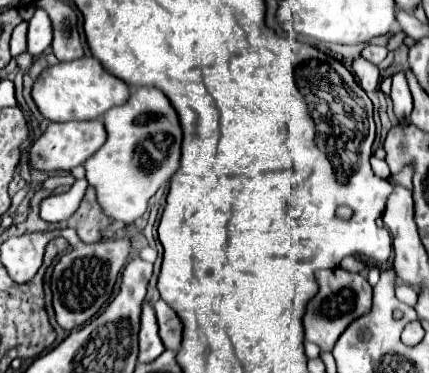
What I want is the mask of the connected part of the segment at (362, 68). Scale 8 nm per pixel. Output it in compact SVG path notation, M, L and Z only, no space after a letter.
M358 57L356 61L354 61L354 73L356 73L356 77L358 77L358 81L360 81L360 87L366 91L366 93L372 93L372 91L376 91L378 89L378 67L376 65L372 65L372 63L368 63L366 59L362 59L362 57Z

